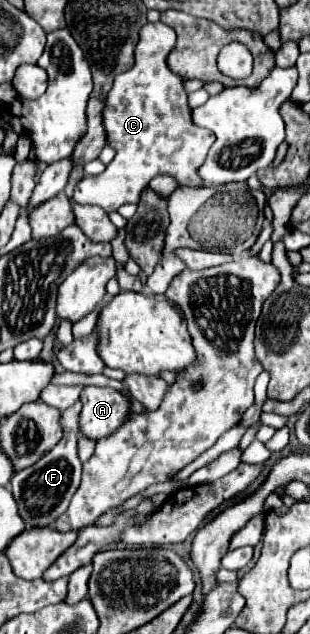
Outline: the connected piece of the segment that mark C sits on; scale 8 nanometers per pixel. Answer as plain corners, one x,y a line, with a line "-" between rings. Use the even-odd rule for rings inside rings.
148,23
140,31
140,41
138,41
136,51
134,51
136,63
130,71
116,75
114,87
112,87
108,101
106,101
106,107
104,107
104,127
106,127
106,135
108,135
110,145
116,149
116,157
108,163
104,173
100,173
96,177
84,177
76,185
76,191
74,191
76,203
98,205
106,213
112,213
118,207
122,207
124,203
138,203
142,189
148,187
150,179
160,175
160,173
174,175
180,185
190,185
190,187
202,185
200,177
196,175
196,167
200,167
200,163
204,163
208,147
214,143
216,137
212,135
212,131
196,127
190,121
190,109
186,105
188,95
182,87
180,77
176,73
172,73
166,65
166,57
174,47
176,47
176,33
172,31
172,27
168,27
164,23

